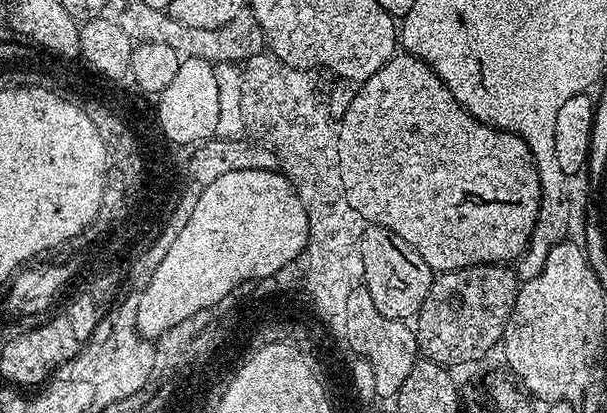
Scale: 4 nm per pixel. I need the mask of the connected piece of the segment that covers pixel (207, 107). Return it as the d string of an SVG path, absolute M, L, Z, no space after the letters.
M182 57L179 72L175 72L171 84L156 95L155 102L155 123L166 143L193 148L209 141L216 135L219 124L219 86L214 63Z

